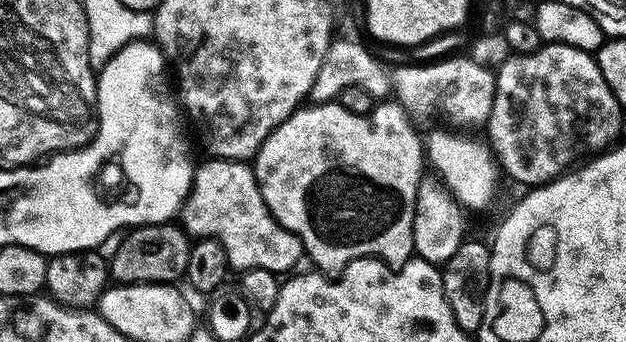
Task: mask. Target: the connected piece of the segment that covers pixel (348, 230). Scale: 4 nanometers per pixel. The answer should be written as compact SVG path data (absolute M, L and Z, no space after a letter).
M316 102L311 106L313 108L308 108L309 106L301 106L296 109L292 115L286 118L286 122L282 122L278 127L274 129L266 138L266 142L261 146L260 149L257 150L254 157L254 171L256 174L256 181L258 182L258 186L260 187L260 193L262 194L262 198L266 202L266 206L270 210L270 214L280 225L286 230L290 230L298 239L302 242L302 246L304 247L304 251L306 253L307 259L310 261L313 260L315 267L319 269L321 273L324 274L339 274L343 272L346 265L349 264L352 260L361 260L362 258L366 258L367 256L372 257L374 260L382 260L385 264L390 264L393 266L403 266L408 260L413 259L414 256L414 218L416 217L416 195L420 190L420 181L425 179L426 172L424 172L424 168L426 169L426 144L422 139L422 136L419 136L416 133L416 128L411 124L409 113L404 111L404 108L398 102L391 102L392 104L384 104L388 102L380 102L373 107L372 111L368 113L367 116L359 116L358 114L350 114L350 110L346 110L339 102Z

